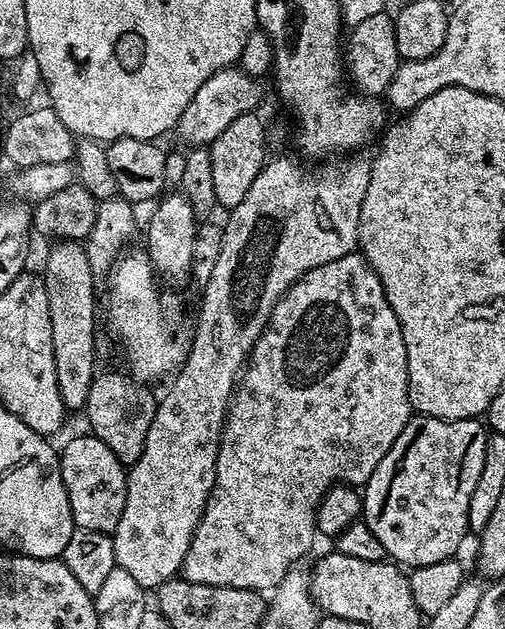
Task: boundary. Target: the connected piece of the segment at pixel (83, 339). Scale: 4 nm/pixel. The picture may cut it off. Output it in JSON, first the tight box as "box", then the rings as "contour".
{"box":[42,240,96,410],"contour":[[[75,240],[55,242],[44,263],[42,278],[50,312],[51,344],[54,348],[58,391],[67,410],[83,410],[96,374],[94,333],[94,278],[87,248]]]}

